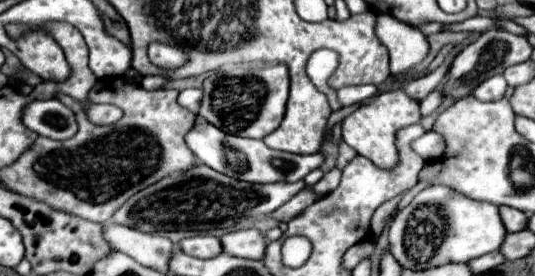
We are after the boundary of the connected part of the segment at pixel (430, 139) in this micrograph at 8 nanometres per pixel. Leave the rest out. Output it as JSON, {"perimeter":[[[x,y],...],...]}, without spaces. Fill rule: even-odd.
{"perimeter":[[[428,131],[426,135],[422,135],[420,139],[416,139],[412,143],[412,149],[424,159],[424,161],[432,161],[436,159],[438,155],[442,155],[442,139],[438,135],[434,135],[434,131]]]}

